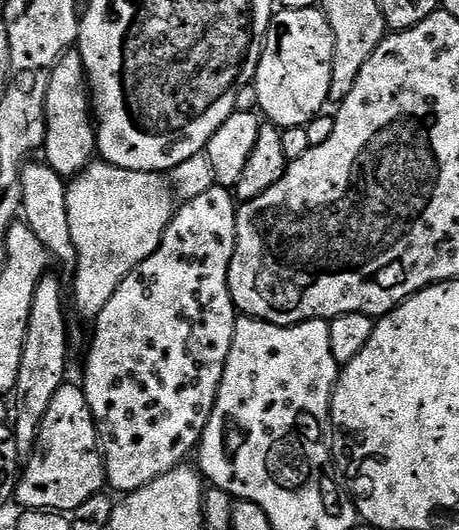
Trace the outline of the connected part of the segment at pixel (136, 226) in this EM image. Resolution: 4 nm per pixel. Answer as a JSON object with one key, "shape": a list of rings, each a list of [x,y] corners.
{"shape":[[[204,152],[179,163],[179,167],[170,169],[167,176],[127,171],[97,159],[68,182],[67,213],[71,219],[71,239],[77,252],[77,309],[81,313],[86,313],[89,319],[95,319],[103,311],[103,307],[107,307],[107,299],[115,295],[119,283],[123,283],[123,279],[127,279],[127,275],[131,275],[131,271],[135,271],[135,267],[139,267],[139,263],[146,261],[159,247],[175,212],[173,189],[169,186],[168,180],[181,199],[188,199],[195,195],[203,195],[203,191],[214,188],[215,171],[211,167],[211,159],[206,157]]]}

